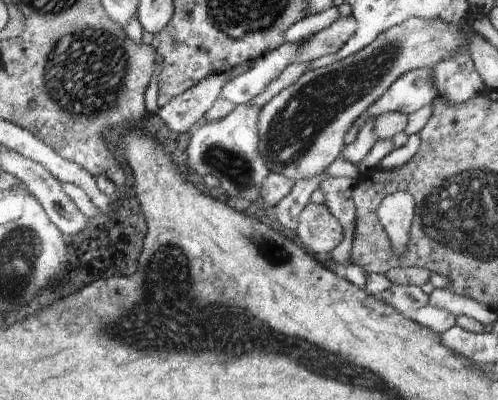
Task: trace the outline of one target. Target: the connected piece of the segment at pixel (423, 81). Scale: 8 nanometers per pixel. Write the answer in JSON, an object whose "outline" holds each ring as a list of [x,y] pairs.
{"outline":[[[422,67],[416,70],[410,70],[397,78],[388,90],[368,108],[367,112],[350,126],[350,130],[344,136],[344,144],[352,144],[356,140],[360,128],[380,115],[388,112],[402,112],[402,114],[411,114],[420,108],[431,104],[437,95],[432,82],[432,68]]]}

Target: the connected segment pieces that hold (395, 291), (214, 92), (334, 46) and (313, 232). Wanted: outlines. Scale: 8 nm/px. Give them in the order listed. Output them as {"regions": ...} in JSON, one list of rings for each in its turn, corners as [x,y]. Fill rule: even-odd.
{"regions":[[[[392,284],[388,290],[376,294],[376,298],[390,304],[406,317],[414,316],[417,310],[429,304],[429,295],[414,285]]],[[[225,73],[211,74],[197,82],[190,90],[170,99],[163,110],[163,118],[169,130],[184,132],[193,129],[198,120],[221,96],[227,83]]],[[[352,14],[348,17],[339,17],[328,28],[321,30],[300,46],[300,54],[294,58],[294,63],[308,62],[308,60],[312,62],[322,56],[330,56],[330,54],[338,52],[354,36],[356,28],[358,28],[358,24]]],[[[309,202],[298,216],[299,243],[312,255],[334,250],[344,240],[344,233],[342,224],[325,203]]]]}

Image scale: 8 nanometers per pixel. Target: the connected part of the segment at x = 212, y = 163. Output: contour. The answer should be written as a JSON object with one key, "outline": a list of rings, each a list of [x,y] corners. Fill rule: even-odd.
{"outline":[[[252,104],[236,105],[236,108],[218,120],[205,122],[191,134],[186,148],[188,162],[186,164],[202,178],[206,175],[219,180],[221,191],[227,192],[232,198],[244,198],[252,204],[262,202],[260,188],[264,178],[270,174],[264,160],[258,152],[259,134],[258,117],[262,106]]]}

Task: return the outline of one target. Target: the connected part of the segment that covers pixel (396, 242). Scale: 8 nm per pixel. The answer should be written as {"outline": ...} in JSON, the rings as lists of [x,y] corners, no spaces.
{"outline":[[[398,191],[384,197],[377,210],[388,238],[392,252],[402,256],[406,254],[406,248],[410,246],[409,230],[414,218],[414,198],[409,192]]]}

